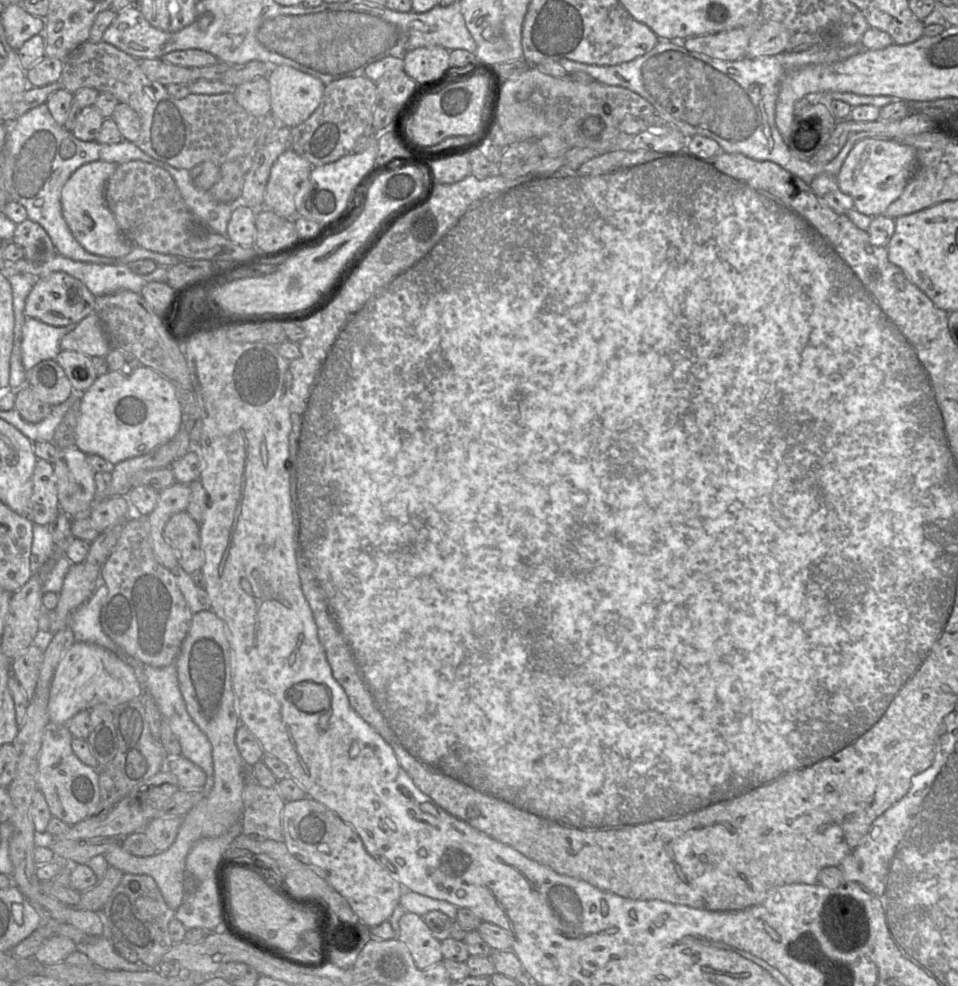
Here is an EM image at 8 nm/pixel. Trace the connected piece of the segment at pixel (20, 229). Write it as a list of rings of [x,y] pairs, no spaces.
[[[30,219],[17,224],[12,241],[22,247],[24,251],[23,259],[35,264],[47,262],[57,254],[55,246],[45,229]]]

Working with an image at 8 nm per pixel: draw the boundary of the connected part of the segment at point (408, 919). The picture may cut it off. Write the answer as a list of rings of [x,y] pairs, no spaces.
[[[406,912],[399,920],[399,937],[408,947],[416,966],[427,969],[444,960],[441,941],[435,938],[422,916]]]

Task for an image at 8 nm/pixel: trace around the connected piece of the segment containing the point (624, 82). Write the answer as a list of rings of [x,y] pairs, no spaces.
[[[658,42],[645,55],[618,65],[588,65],[569,59],[561,59],[558,63],[568,71],[583,71],[600,83],[627,88],[639,94],[655,107],[656,114],[679,130],[686,138],[698,135],[711,138],[721,146],[724,152],[740,153],[754,160],[776,163],[809,185],[820,174],[827,173],[837,176],[844,161],[858,141],[847,140],[838,156],[826,164],[814,164],[810,160],[801,160],[793,156],[775,123],[775,108],[781,81],[787,73],[793,70],[807,65],[840,62],[865,50],[867,49],[859,42],[849,47],[837,49],[820,49],[818,46],[813,46],[803,52],[783,52],[755,59],[742,58],[736,61],[724,61],[688,51],[684,46]]]

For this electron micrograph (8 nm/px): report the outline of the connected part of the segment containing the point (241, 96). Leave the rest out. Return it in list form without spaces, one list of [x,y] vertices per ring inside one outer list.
[[[267,76],[240,84],[232,89],[240,106],[258,119],[270,114],[270,93]]]

